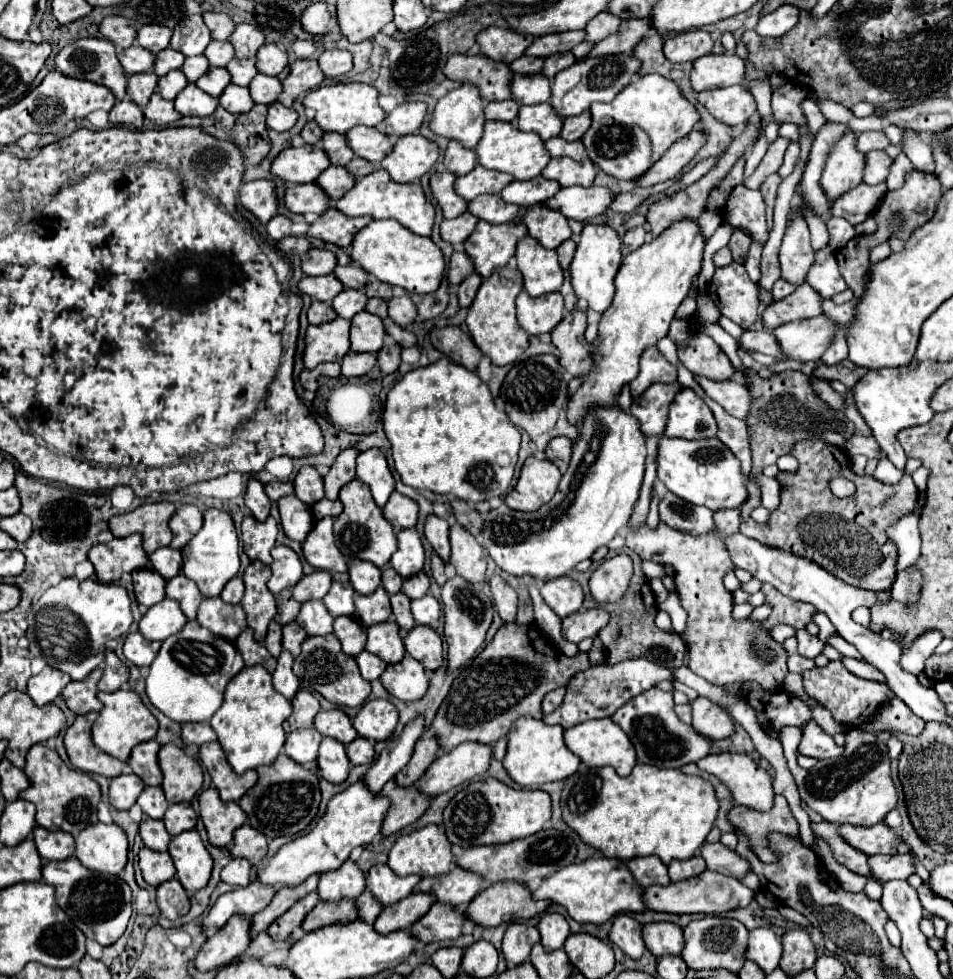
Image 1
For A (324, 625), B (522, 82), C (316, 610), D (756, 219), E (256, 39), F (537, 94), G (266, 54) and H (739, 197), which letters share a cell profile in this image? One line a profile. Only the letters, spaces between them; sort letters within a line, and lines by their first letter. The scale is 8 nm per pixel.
A C
B F
D H
E
G

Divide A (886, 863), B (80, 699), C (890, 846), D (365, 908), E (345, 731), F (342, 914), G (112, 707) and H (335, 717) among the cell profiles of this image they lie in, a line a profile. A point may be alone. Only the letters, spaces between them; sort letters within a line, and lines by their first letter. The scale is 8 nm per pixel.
A
B
C
D
E H
F
G

